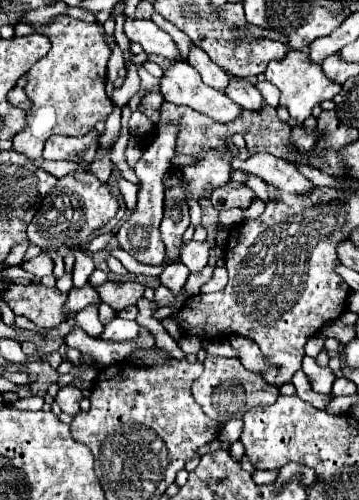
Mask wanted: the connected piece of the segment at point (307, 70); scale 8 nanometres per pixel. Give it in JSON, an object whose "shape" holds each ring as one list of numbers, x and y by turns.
{"shape":[[307,48,299,50,299,52,289,52,283,60,279,62,269,62,267,70,265,70,265,80,271,82,273,86,279,88,281,98,279,98,279,106,285,106,291,114,291,118,297,120,297,126,301,126,313,112,315,106,319,106,323,100,331,100,341,86,331,82,319,64,311,64,307,60]]}

